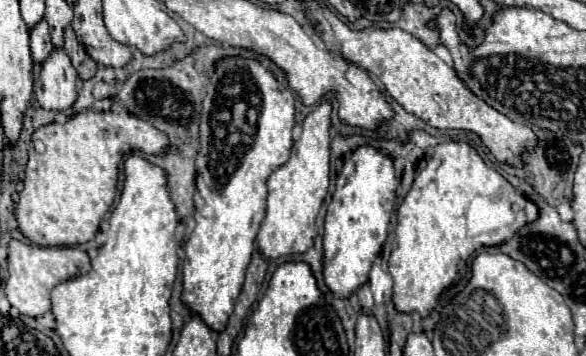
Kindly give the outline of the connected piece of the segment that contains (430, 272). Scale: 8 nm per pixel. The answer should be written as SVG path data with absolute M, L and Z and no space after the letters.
M441 143L435 147L433 155L427 159L425 169L415 177L411 191L397 209L397 229L395 247L389 257L389 273L395 281L393 303L397 311L417 311L421 317L437 305L443 289L447 289L457 279L457 269L463 259L469 259L479 247L499 245L511 239L525 221L525 195L519 193L501 173L487 167L479 153L469 143Z

